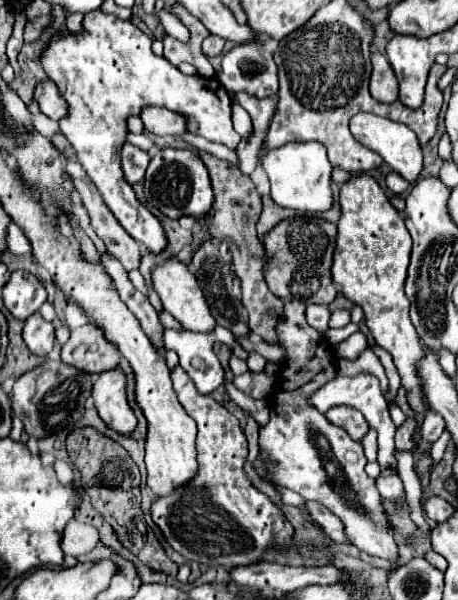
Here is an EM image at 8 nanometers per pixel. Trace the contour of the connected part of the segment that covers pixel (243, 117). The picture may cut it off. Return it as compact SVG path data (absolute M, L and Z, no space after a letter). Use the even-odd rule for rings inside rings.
M234 104L234 112L232 112L232 122L234 122L234 130L244 138L252 134L253 126L250 116L244 112L244 108L240 104Z

